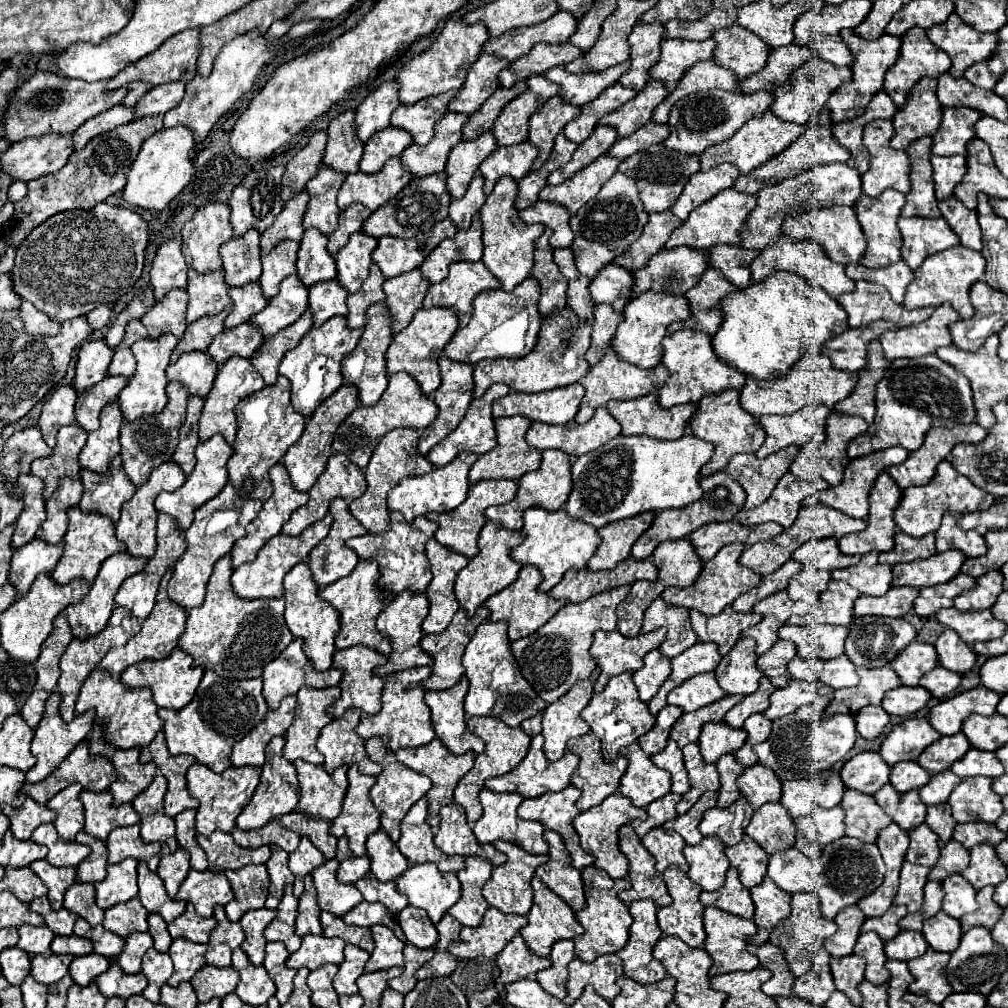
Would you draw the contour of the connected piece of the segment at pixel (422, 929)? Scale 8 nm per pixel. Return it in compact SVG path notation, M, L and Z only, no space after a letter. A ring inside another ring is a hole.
M405 906L403 912L399 912L397 920L399 920L399 926L403 928L405 938L407 938L409 944L413 944L417 948L435 946L437 928L429 920L427 912L423 912L421 908L415 908L415 906Z

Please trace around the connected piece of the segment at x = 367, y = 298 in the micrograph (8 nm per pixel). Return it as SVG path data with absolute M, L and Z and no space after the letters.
M371 264L369 278L363 282L363 286L355 294L349 294L349 298L347 298L349 328L363 328L363 324L367 322L367 308L371 304L383 302L383 296L385 296L383 282L385 282L385 276L377 268L377 264Z

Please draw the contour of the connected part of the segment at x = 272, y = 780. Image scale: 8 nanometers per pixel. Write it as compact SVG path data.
M275 736L269 742L269 746L267 746L267 760L265 760L265 766L261 770L261 782L259 782L259 786L257 786L251 802L237 816L237 828L241 828L241 830L261 828L271 818L279 818L279 816L295 810L295 806L299 802L297 772L295 772L295 766L283 758L283 754L281 754L283 746L285 746L285 738L283 736Z

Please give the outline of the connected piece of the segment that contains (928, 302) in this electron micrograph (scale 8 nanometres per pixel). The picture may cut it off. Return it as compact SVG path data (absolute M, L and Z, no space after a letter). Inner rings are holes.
M957 246L957 248L949 248L945 252L933 254L923 262L921 268L915 270L915 280L907 288L903 306L907 310L915 310L915 308L923 308L923 306L937 308L937 304L949 302L959 312L961 318L971 318L975 314L975 308L969 302L969 288L977 280L983 280L983 274L985 274L985 260L983 260L981 252L977 252L977 250Z

